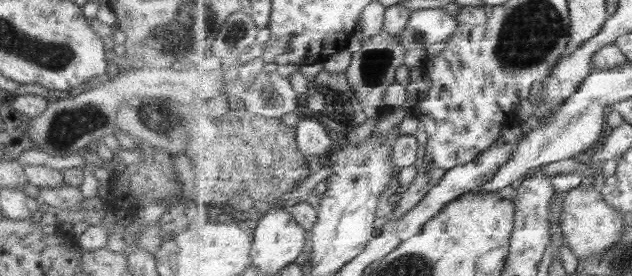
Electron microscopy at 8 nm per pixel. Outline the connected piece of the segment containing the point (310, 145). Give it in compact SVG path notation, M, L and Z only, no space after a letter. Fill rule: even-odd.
M301 117L296 126L299 148L306 159L309 156L319 156L329 152L331 148L331 138L329 131L323 126L322 122L311 118Z

